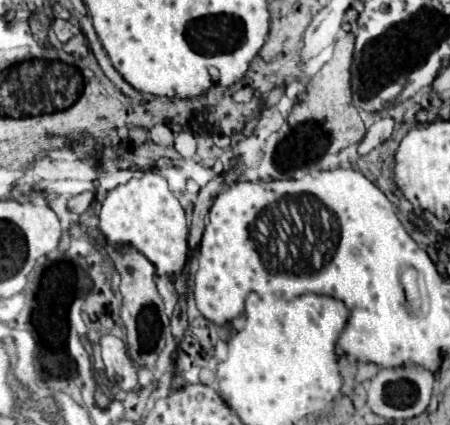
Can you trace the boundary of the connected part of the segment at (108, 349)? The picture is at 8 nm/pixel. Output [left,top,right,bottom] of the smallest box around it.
[100,334,138,390]

